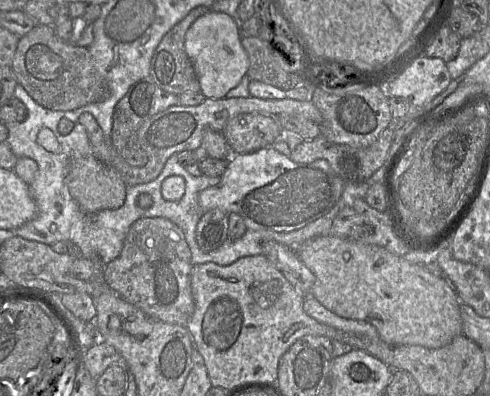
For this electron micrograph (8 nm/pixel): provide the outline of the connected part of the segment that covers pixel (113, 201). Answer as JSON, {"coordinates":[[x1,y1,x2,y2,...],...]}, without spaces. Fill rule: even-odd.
{"coordinates":[[93,154,73,157,70,160,65,184,72,198,87,214,118,209,126,199,126,184,119,173,113,167,99,161]]}

